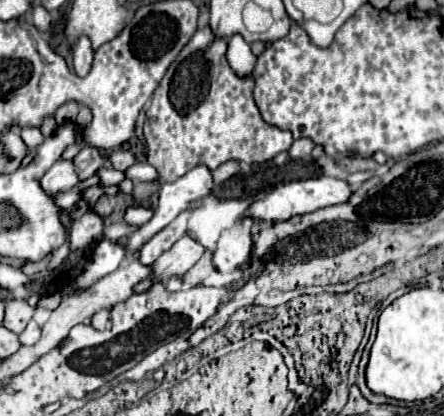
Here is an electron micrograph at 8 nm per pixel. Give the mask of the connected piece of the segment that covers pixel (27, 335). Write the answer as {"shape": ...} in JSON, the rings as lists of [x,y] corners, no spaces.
{"shape":[[[31,320],[26,326],[25,330],[20,334],[19,340],[22,345],[31,346],[34,345],[41,336],[41,329],[39,325]]]}

